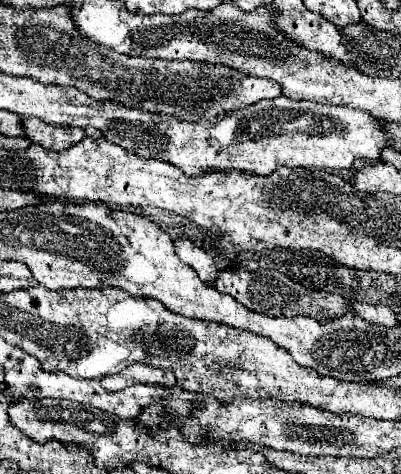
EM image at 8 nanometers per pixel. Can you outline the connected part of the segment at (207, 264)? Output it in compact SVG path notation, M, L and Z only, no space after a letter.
M184 238L176 240L174 246L176 246L176 254L180 256L180 260L184 264L192 266L196 270L196 274L200 276L200 280L204 280L206 284L212 286L212 280L216 280L216 276L218 276L212 256L206 254L202 248L198 248L194 242L184 240Z

